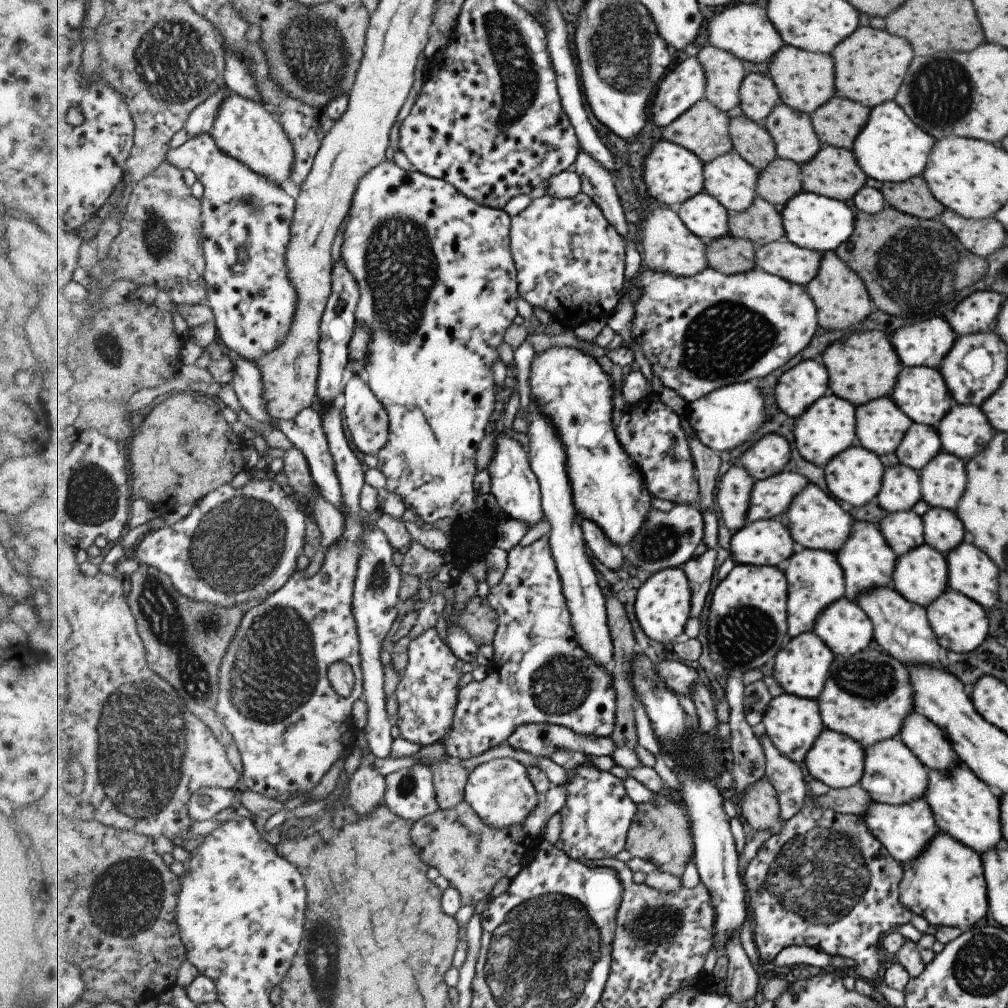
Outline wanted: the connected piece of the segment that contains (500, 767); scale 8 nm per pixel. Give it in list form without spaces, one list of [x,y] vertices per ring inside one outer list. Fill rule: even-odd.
[[[494,758],[470,771],[464,800],[479,815],[479,818],[494,829],[523,826],[538,808],[541,794],[529,780],[527,768],[515,758]]]

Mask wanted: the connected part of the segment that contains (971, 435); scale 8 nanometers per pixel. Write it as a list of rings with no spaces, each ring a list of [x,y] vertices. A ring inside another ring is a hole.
[[[954,403],[936,426],[941,450],[965,461],[983,450],[994,432],[985,415],[975,405]]]

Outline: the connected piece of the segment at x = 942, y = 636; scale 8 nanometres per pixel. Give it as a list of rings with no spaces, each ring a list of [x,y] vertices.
[[[945,588],[939,596],[925,608],[929,628],[937,639],[938,645],[954,653],[968,653],[977,648],[987,634],[987,617],[985,609],[974,600]]]

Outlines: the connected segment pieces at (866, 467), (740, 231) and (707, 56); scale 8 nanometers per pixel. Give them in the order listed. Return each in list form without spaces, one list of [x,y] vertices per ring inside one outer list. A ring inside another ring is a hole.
[[[857,443],[835,455],[822,467],[827,490],[848,507],[863,506],[873,496],[877,496],[883,469],[877,455]]]
[[[758,197],[746,211],[731,213],[730,234],[751,239],[757,247],[782,239],[786,236],[786,229],[781,208]]]
[[[711,44],[696,57],[706,72],[706,99],[725,112],[740,106],[740,88],[748,74],[741,59]]]

